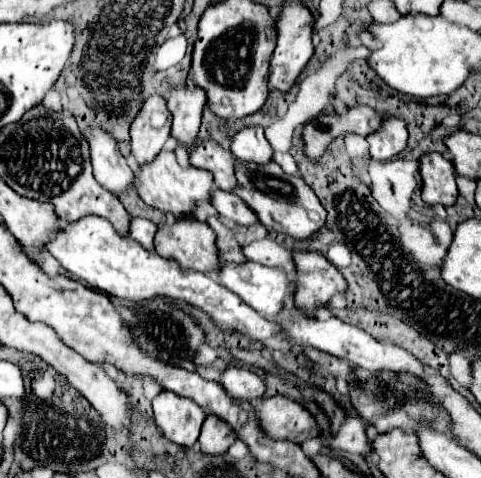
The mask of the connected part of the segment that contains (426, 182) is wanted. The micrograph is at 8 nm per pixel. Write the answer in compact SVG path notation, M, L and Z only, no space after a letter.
M425 153L419 159L419 173L423 179L423 201L427 205L453 205L459 189L455 183L455 169L441 153Z

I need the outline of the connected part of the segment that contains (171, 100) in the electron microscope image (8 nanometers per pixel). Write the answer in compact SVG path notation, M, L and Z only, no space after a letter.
M175 85L167 97L167 107L173 115L171 135L177 143L191 147L195 143L199 125L201 125L201 111L207 103L207 95L197 85Z

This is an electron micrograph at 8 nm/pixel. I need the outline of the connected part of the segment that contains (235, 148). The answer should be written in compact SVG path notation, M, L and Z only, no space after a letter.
M243 127L237 131L231 139L231 151L241 161L253 161L253 163L267 163L271 161L273 149L269 141L263 135L263 127Z

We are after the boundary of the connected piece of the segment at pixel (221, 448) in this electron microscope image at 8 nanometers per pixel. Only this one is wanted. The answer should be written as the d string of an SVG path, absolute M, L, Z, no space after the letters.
M207 415L201 435L199 435L199 445L203 453L211 453L211 455L225 453L233 445L235 439L237 439L235 431L227 425L227 421L215 415Z

